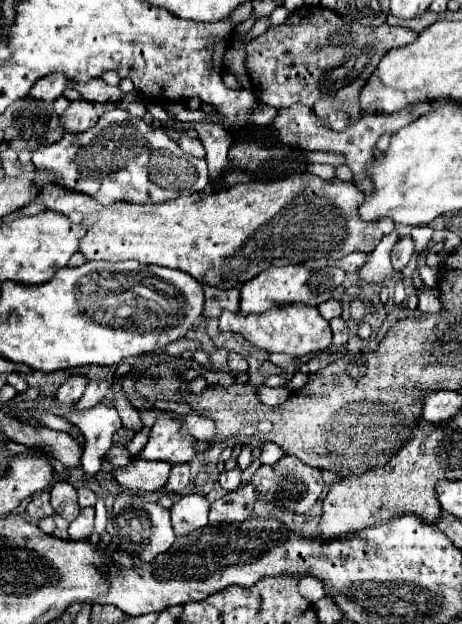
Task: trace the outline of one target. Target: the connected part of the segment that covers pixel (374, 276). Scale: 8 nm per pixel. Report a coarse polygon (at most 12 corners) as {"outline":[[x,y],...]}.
{"outline":[[398,232],[384,236],[358,270],[364,282],[382,284],[392,276],[390,252]]}

